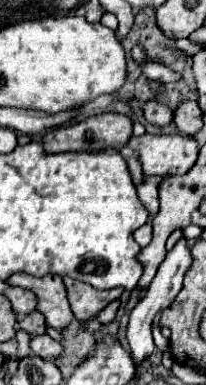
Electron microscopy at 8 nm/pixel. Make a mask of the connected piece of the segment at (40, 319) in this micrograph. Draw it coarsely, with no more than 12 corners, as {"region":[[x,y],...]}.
{"region":[[37,312],[19,320],[21,330],[33,336],[45,334],[45,316]]}

